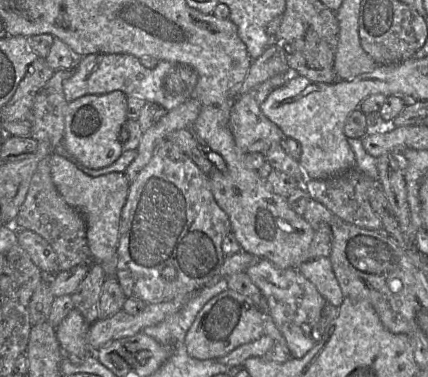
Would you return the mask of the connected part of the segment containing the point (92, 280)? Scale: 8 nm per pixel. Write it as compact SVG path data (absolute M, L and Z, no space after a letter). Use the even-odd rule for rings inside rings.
M94 262L86 276L71 295L74 308L80 311L89 324L99 320L99 302L106 274L101 264Z

